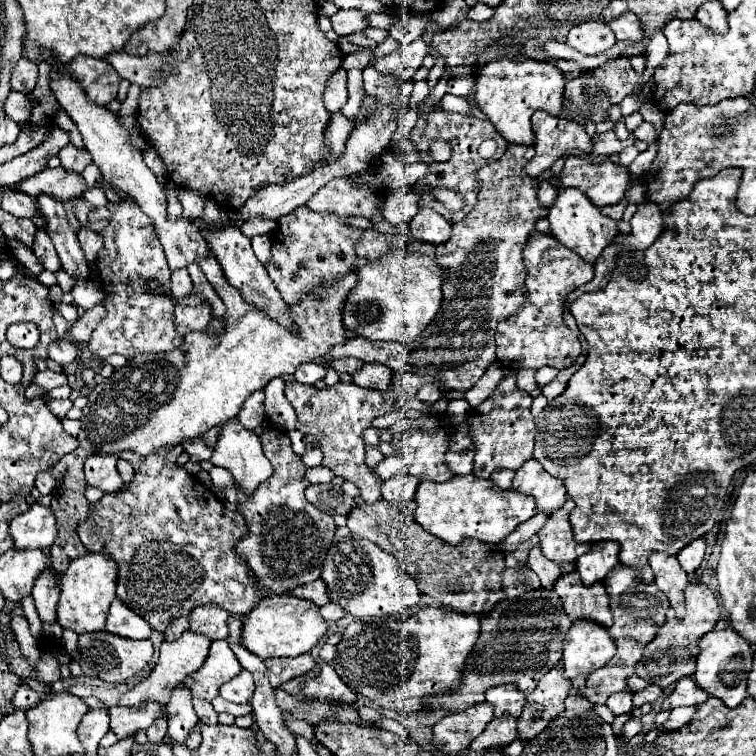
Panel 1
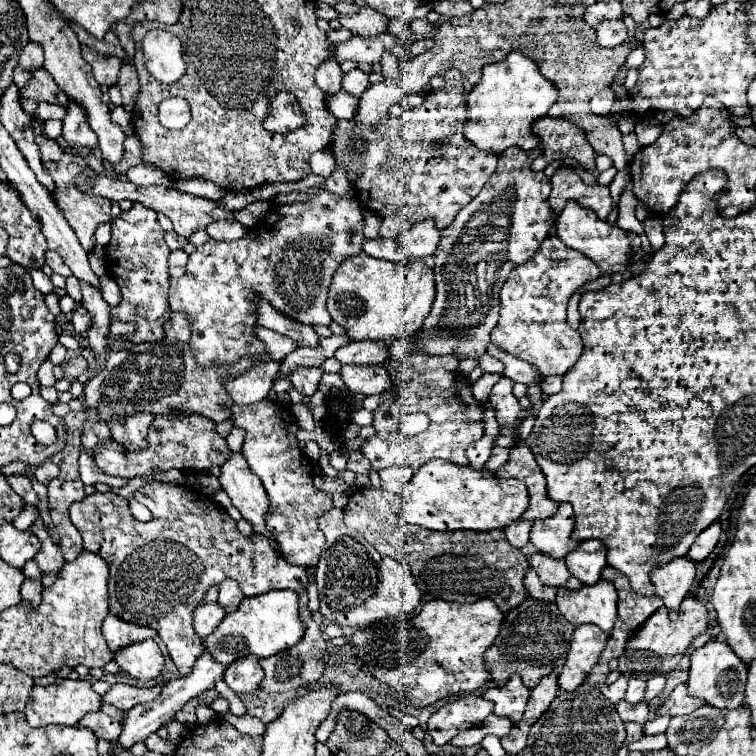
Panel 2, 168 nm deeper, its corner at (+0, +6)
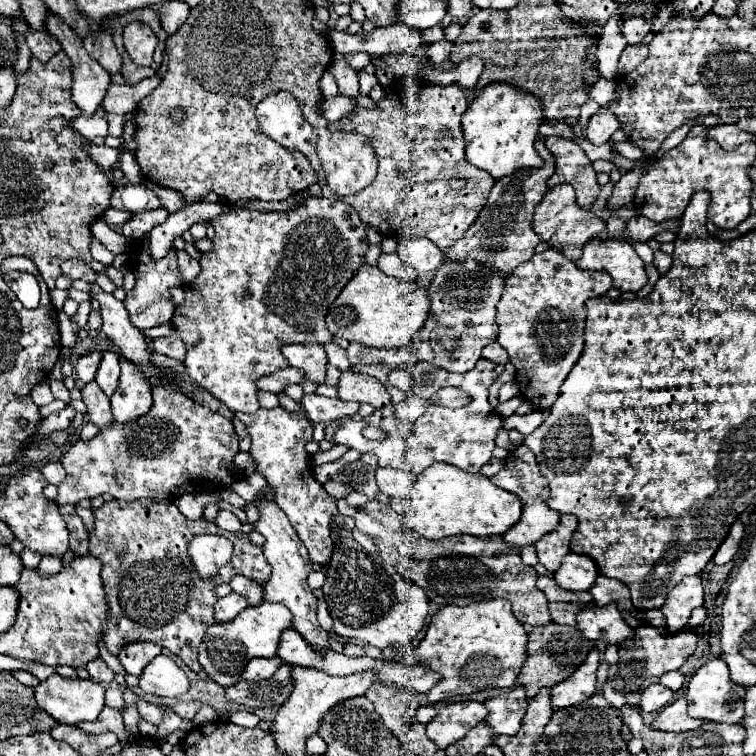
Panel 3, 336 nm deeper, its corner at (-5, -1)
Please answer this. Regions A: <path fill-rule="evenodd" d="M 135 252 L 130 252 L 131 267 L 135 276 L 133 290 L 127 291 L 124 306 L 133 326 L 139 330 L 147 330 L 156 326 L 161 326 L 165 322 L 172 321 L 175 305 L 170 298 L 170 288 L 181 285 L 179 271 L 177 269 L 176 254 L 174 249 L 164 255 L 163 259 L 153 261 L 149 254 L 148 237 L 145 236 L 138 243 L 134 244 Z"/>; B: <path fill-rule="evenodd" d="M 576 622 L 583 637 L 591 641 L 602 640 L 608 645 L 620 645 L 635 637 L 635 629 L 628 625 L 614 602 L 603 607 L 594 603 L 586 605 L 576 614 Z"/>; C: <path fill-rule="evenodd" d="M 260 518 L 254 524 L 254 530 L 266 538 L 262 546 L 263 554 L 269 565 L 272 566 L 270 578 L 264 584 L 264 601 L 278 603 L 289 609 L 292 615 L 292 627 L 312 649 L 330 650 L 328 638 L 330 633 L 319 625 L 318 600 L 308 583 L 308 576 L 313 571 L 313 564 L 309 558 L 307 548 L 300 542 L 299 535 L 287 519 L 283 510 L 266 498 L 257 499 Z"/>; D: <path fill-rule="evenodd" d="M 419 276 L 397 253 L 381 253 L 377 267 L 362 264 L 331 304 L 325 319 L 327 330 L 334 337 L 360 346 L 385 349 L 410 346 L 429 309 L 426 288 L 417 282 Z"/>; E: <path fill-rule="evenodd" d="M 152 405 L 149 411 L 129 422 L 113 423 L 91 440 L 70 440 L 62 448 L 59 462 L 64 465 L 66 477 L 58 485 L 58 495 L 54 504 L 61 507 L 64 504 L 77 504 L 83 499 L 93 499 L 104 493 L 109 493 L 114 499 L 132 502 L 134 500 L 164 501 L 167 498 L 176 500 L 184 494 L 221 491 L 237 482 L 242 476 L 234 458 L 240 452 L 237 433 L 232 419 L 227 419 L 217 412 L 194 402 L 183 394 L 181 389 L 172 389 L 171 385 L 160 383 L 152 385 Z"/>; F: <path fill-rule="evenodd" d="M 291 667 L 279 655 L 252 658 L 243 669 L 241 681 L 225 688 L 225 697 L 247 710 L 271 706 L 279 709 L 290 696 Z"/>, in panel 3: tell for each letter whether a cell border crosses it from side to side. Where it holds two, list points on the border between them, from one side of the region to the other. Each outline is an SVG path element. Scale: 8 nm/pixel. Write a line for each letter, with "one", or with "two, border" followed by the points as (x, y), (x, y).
A: one
B: one
C: one
D: two, border (377, 266), (387, 276), (394, 277), (397, 280), (416, 282)
E: one
F: two, border (283, 663), (269, 677), (262, 680), (241, 679)

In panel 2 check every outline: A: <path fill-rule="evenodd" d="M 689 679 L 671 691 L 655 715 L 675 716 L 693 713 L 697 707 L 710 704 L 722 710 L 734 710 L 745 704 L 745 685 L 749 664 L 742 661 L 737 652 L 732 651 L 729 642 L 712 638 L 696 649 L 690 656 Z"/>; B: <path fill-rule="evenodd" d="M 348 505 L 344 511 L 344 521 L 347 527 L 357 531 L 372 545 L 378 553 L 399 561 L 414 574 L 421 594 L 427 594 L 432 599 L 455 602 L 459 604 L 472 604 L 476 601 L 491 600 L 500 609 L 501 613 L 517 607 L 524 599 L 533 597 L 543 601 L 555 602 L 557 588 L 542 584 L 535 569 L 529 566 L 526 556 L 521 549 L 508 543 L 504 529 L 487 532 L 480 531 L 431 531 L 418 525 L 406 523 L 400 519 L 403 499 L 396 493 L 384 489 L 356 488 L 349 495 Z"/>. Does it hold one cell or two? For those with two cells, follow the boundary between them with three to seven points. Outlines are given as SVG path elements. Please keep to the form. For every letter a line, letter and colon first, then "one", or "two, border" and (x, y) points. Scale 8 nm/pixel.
A: two, border (687, 684), (687, 690), (694, 696), (701, 698), (705, 703)
B: two, border (529, 566), (523, 573), (522, 579), (523, 588), (527, 595)

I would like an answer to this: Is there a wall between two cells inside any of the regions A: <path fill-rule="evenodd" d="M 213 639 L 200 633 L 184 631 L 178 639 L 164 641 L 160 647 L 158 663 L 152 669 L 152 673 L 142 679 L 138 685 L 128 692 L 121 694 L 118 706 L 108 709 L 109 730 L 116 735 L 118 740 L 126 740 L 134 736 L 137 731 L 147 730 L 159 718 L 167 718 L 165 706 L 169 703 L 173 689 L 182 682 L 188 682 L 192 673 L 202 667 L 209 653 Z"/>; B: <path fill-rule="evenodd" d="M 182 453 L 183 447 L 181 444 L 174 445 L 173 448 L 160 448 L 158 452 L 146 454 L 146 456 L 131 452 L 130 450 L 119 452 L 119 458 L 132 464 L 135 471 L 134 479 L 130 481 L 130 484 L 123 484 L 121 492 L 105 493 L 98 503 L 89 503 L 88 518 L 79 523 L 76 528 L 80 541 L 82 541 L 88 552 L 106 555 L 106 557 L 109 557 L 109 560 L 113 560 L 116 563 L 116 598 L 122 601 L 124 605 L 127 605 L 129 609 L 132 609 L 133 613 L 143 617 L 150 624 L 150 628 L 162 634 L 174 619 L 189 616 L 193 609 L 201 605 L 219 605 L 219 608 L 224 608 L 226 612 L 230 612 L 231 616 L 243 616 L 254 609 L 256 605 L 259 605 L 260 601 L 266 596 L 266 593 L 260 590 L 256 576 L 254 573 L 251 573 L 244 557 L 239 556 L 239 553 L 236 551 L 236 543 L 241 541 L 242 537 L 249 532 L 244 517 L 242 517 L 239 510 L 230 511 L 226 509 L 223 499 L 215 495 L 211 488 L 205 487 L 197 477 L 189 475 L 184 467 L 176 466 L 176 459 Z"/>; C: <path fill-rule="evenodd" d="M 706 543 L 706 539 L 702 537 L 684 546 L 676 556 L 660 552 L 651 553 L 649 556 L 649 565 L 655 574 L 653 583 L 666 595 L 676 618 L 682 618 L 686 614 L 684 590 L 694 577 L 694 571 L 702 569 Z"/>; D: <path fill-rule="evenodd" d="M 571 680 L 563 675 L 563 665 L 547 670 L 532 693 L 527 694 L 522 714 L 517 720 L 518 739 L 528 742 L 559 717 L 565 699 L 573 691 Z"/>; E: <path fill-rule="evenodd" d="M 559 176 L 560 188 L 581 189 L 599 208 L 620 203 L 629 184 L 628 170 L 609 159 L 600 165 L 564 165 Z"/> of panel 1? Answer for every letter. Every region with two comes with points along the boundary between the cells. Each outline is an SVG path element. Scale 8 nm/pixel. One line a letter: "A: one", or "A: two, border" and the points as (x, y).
A: two, border (118, 706), (138, 705), (153, 700), (163, 709)
B: one
C: two, border (674, 556), (681, 566), (691, 577)
D: one
E: one

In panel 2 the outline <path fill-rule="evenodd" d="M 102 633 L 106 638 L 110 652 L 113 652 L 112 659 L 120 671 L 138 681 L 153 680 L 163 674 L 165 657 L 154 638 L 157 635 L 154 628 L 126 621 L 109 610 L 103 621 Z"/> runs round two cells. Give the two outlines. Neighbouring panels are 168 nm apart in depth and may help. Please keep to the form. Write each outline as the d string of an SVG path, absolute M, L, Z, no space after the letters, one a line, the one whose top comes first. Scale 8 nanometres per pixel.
M109 610L103 621L102 633L106 638L110 652L127 647L137 641L155 639L157 632L154 628L145 625L137 625L122 619L120 616Z
M145 639L119 648L113 652L112 659L120 671L138 681L153 680L165 669L165 657L155 639Z

